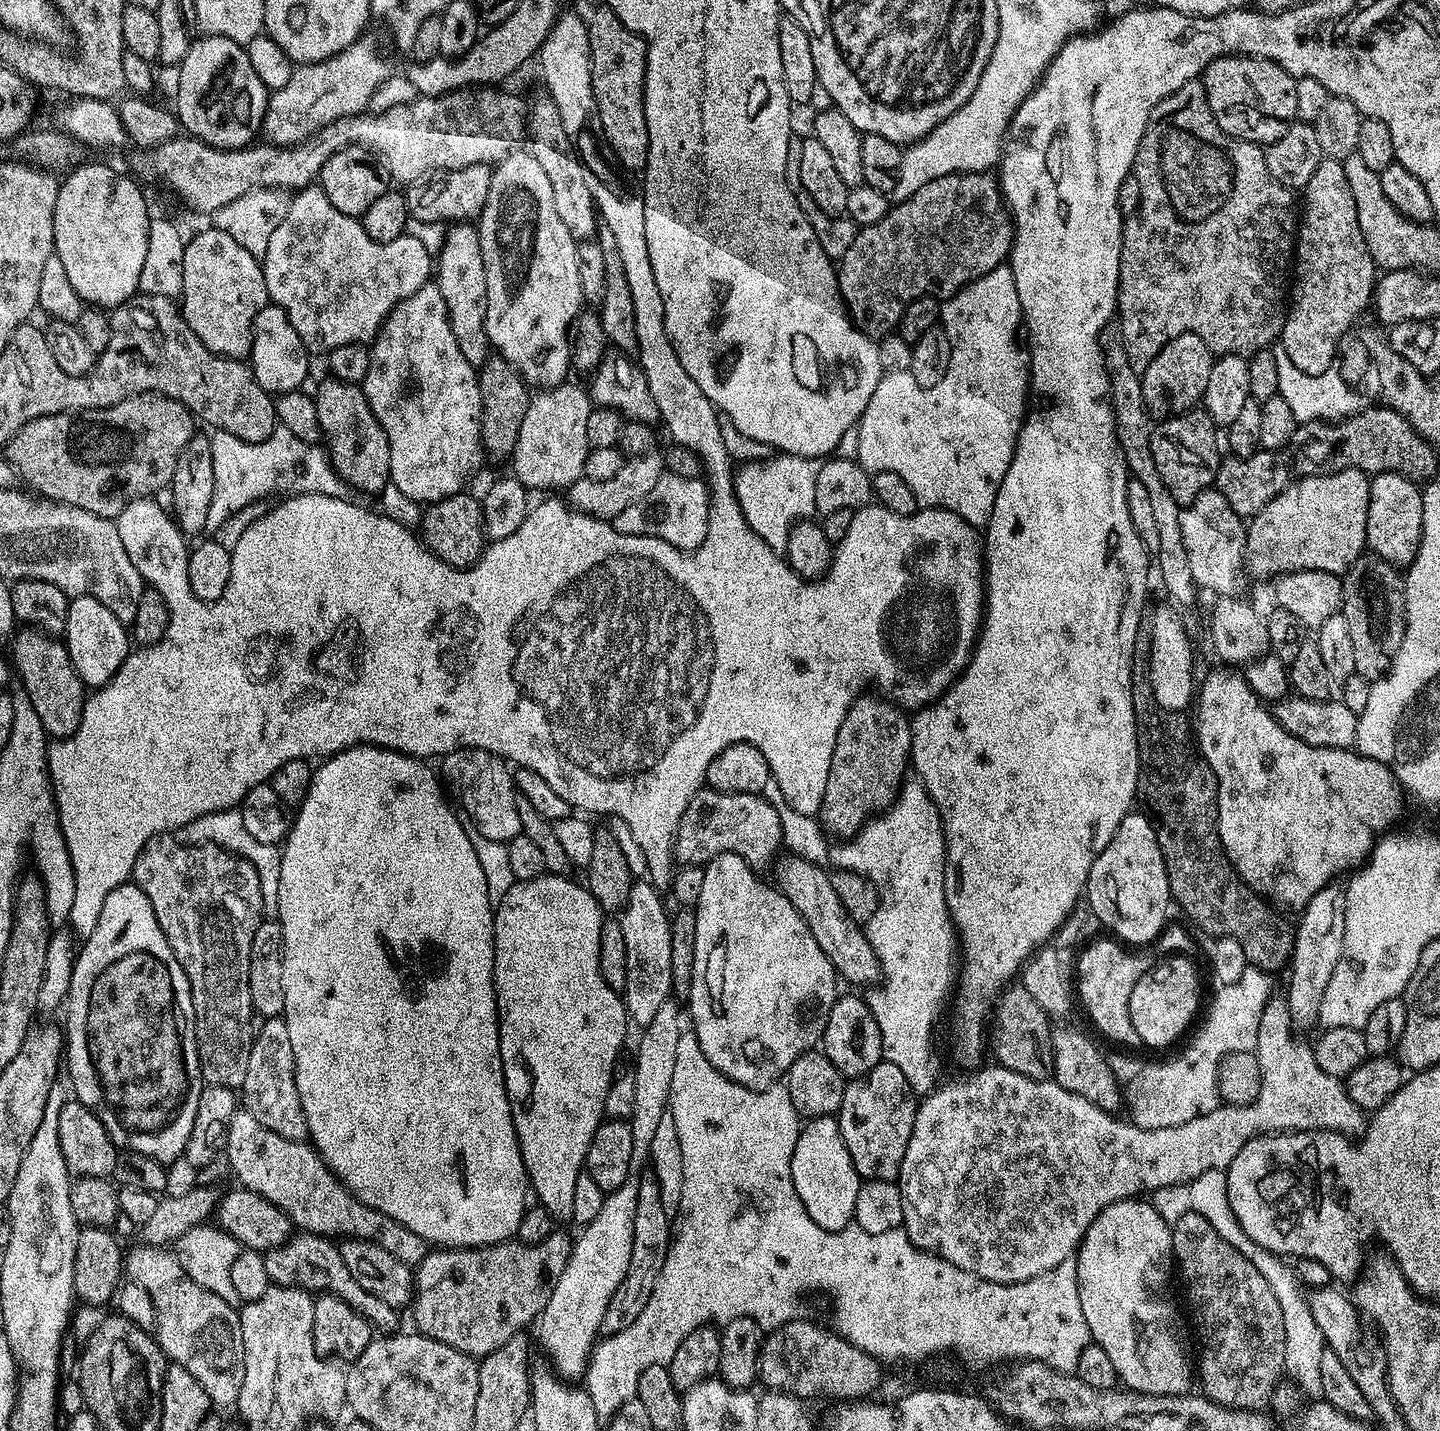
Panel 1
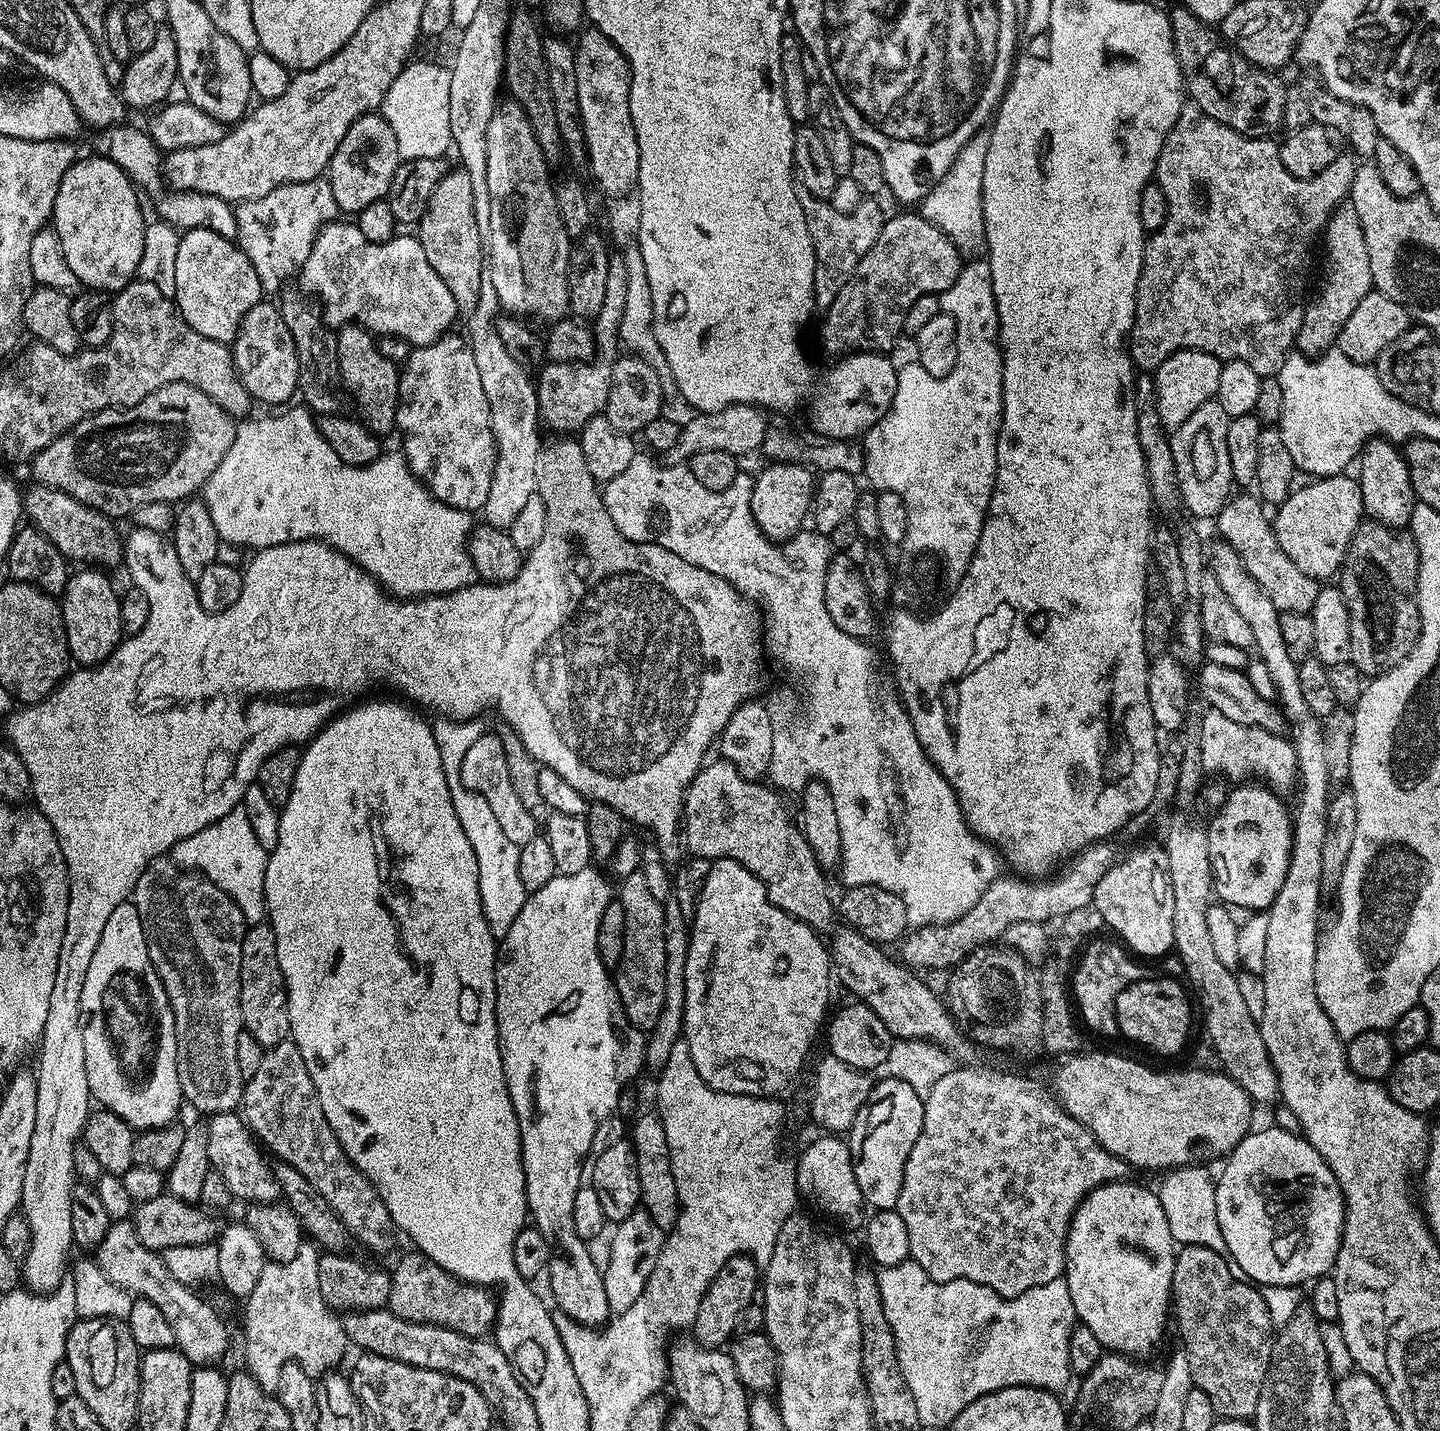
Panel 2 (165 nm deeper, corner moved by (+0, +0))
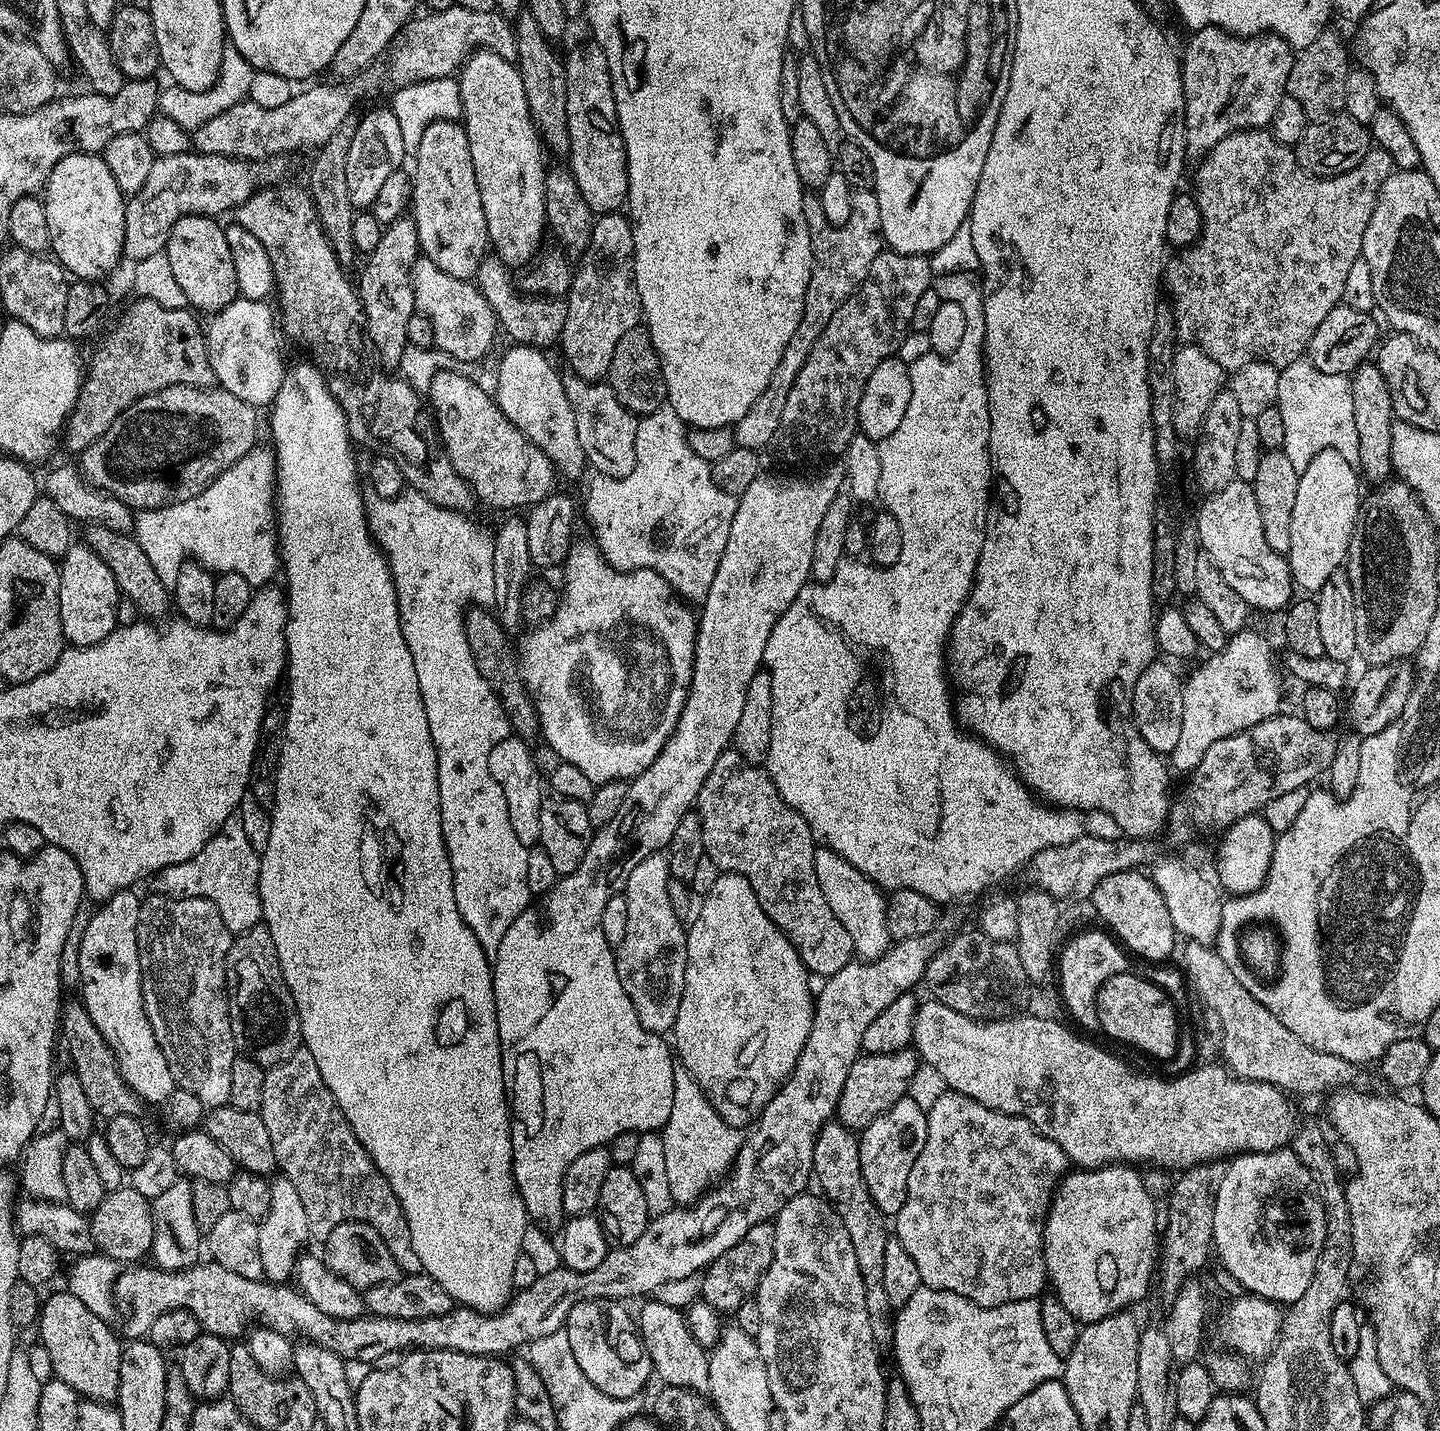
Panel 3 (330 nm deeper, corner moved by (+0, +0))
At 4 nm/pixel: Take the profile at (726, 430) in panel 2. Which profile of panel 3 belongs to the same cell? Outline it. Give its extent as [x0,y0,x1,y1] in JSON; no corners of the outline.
[734,191,882,450]

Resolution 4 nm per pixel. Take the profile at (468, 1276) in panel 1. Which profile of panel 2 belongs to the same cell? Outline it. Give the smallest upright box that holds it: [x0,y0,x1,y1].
[388,1250,497,1337]

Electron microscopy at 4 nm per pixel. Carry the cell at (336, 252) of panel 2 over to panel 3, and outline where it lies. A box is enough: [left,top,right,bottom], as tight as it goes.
[414,258,498,364]

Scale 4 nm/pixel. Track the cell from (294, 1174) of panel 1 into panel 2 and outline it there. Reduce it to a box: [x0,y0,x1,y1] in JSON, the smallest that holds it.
[206,1111,281,1204]

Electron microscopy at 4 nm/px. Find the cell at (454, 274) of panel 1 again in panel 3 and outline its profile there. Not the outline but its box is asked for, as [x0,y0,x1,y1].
[410,120,490,281]

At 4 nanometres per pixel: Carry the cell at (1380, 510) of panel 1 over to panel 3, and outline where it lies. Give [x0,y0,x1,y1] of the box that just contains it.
[1351,362,1394,486]

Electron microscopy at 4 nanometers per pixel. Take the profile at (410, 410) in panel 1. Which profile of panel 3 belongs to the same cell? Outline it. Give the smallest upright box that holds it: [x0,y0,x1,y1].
[426,370,558,510]

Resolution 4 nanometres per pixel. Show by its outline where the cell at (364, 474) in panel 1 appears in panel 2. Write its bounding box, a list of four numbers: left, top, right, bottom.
[335,322,400,438]

